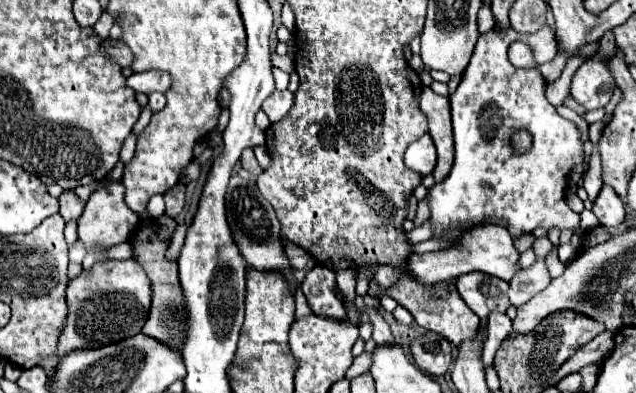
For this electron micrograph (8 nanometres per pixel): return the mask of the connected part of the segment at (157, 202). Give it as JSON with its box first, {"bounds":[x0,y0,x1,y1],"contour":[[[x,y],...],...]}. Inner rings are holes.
{"bounds":[147,195,165,219],"contour":[[[153,195],[151,201],[149,201],[149,205],[147,205],[147,211],[149,211],[155,219],[161,217],[161,215],[165,213],[165,201],[163,201],[163,197],[161,197],[161,195]]]}

